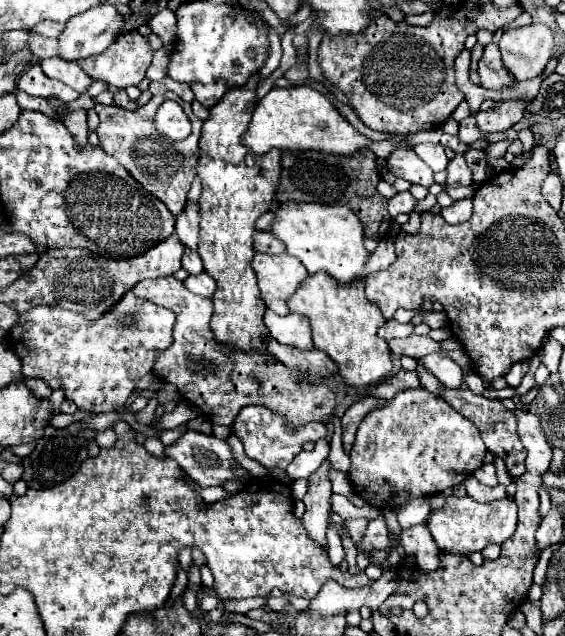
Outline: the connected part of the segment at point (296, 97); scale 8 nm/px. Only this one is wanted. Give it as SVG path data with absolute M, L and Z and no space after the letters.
M306 85L290 87L290 89L274 87L266 97L262 97L254 109L250 129L246 131L242 141L256 155L268 153L272 147L276 147L276 149L292 149L292 151L314 149L314 151L346 155L346 157L374 143L372 139L356 131L324 95L320 95L318 91Z

